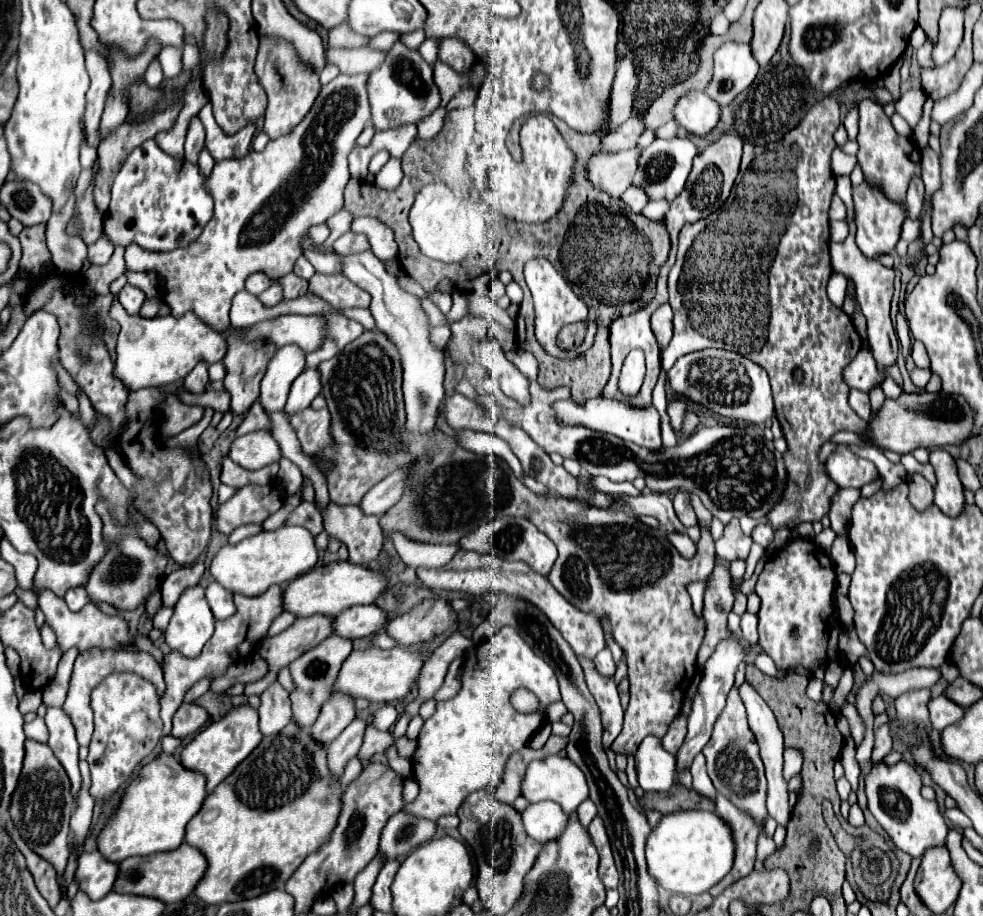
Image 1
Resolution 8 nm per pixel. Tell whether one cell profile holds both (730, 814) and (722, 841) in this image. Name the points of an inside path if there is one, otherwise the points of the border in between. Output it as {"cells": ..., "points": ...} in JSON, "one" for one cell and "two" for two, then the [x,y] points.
{"cells":"two","points":[[708,894],[720,880],[724,879],[724,876],[728,875],[728,872],[731,872],[735,856],[735,841],[732,840],[731,828],[715,811]]}

